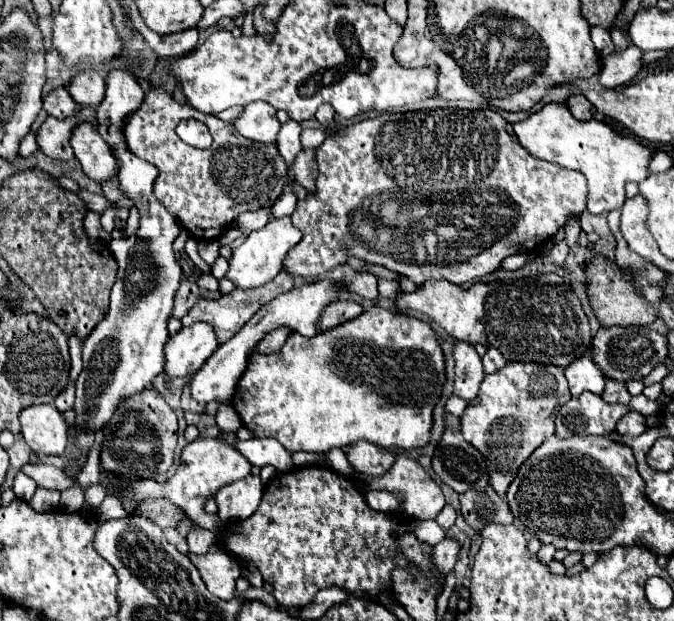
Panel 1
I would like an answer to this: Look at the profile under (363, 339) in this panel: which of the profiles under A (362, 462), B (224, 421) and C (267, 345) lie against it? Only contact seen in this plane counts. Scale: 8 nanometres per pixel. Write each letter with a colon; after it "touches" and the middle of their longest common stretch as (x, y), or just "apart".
A: touches (371, 443)
B: touches (237, 413)
C: touches (273, 352)

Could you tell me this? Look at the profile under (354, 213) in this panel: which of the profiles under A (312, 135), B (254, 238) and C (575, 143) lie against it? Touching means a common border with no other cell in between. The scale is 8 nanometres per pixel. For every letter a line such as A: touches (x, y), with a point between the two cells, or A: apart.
A: touches (327, 137)
B: touches (297, 243)
C: touches (552, 163)

